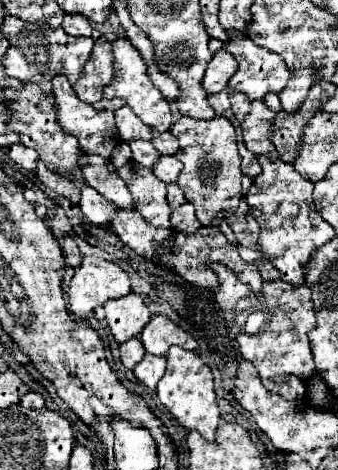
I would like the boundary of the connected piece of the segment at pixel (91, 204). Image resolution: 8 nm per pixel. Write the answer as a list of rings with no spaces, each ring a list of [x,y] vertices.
[[[79,185],[79,189],[81,189],[81,201],[79,201],[81,213],[89,221],[93,221],[95,225],[107,227],[109,225],[109,211],[113,211],[115,205],[111,205],[101,193],[91,189],[89,185]]]

